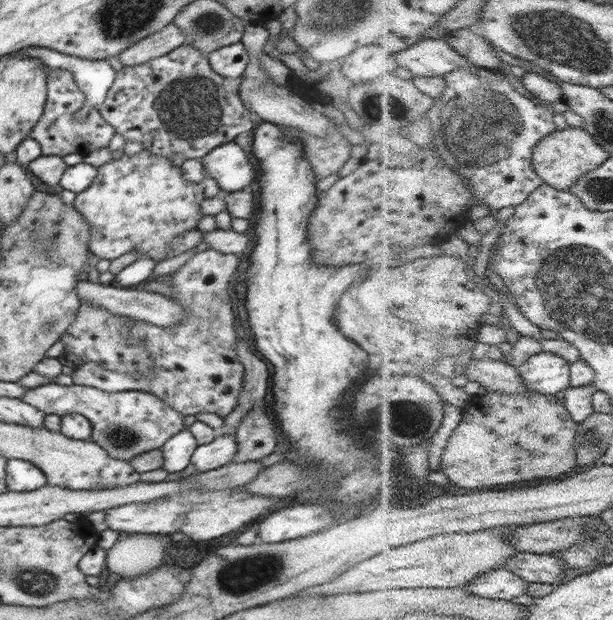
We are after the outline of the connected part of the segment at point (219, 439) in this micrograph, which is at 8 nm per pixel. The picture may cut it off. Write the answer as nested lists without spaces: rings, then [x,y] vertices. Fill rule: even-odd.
[[[218,434],[208,445],[200,445],[190,458],[190,465],[196,472],[210,471],[223,465],[230,464],[231,459],[238,453],[235,435]]]

